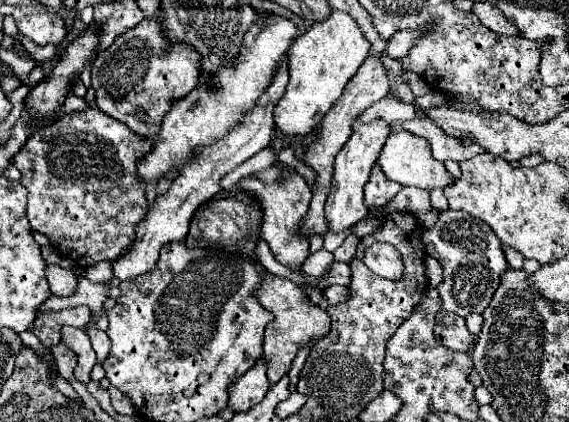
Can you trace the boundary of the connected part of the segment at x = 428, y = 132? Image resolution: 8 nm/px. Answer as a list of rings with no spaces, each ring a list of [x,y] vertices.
[[[413,120],[413,122],[405,122],[401,124],[403,130],[407,132],[413,132],[415,136],[423,136],[429,144],[431,144],[431,150],[433,150],[433,156],[439,160],[439,162],[447,162],[447,160],[453,160],[457,164],[465,162],[467,158],[473,158],[481,152],[485,152],[479,144],[463,144],[461,140],[453,138],[453,136],[447,136],[443,134],[441,128],[437,128],[433,122],[429,120]]]

